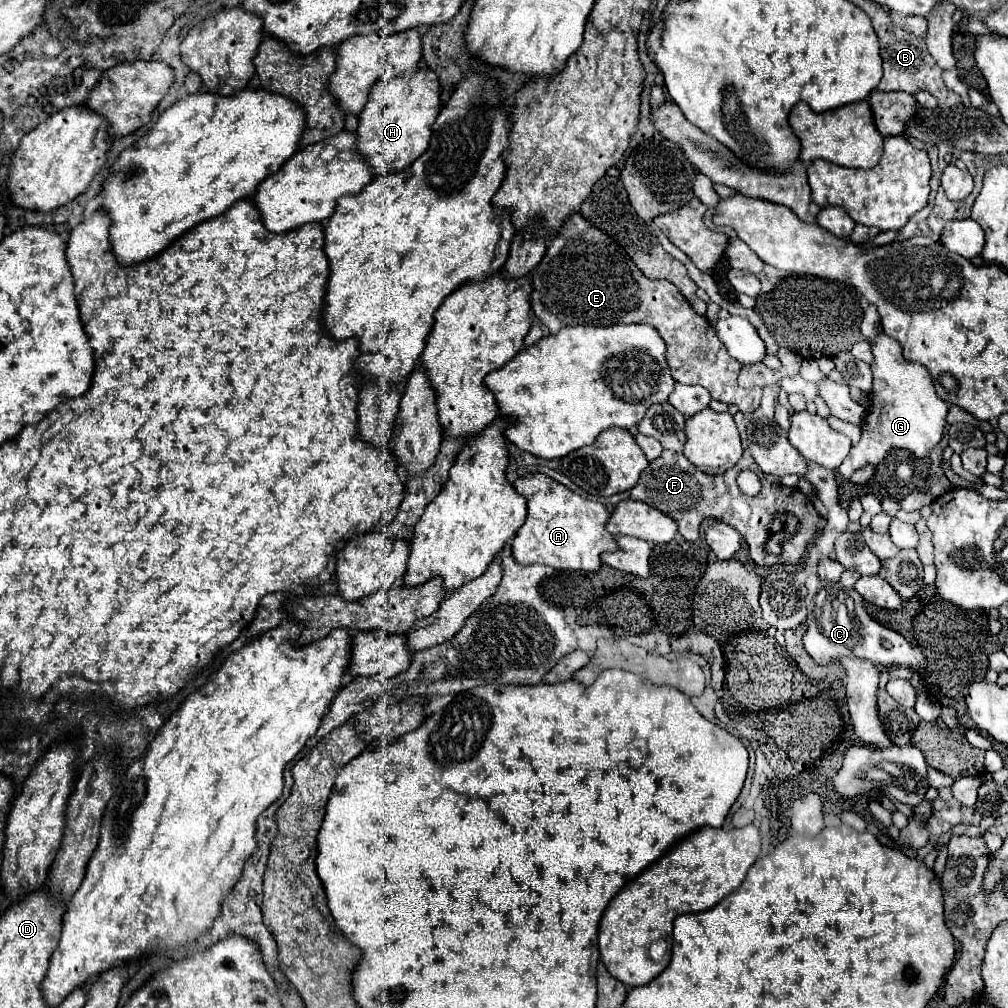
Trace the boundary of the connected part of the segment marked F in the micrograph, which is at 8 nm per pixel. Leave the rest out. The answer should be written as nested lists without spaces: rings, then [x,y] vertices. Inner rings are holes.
[[[664,450],[640,474],[638,484],[630,490],[630,498],[646,502],[646,504],[662,510],[670,518],[674,518],[678,522],[678,526],[680,526],[680,534],[688,542],[695,542],[699,538],[700,524],[702,524],[702,520],[706,516],[714,516],[714,518],[734,526],[744,536],[744,540],[748,542],[750,558],[758,566],[798,564],[806,556],[808,544],[812,542],[816,532],[824,528],[824,520],[820,518],[820,514],[812,506],[812,502],[796,488],[788,488],[788,486],[782,486],[782,484],[768,484],[768,480],[760,472],[760,468],[756,466],[756,462],[754,462],[754,458],[752,458],[752,454],[748,450],[744,450],[742,460],[734,468],[730,468],[726,474],[718,474],[718,476],[704,474],[694,464],[690,464],[690,460],[684,454]],[[742,470],[752,470],[752,472],[756,472],[760,476],[762,490],[756,496],[746,496],[746,494],[740,492],[740,488],[736,484],[736,476]],[[706,506],[708,506],[708,514],[706,514]],[[792,510],[796,510],[798,532],[788,542],[782,544],[782,554],[770,556],[766,552],[766,548],[764,548],[766,540],[770,538],[770,524],[776,518],[776,514],[792,514]]]

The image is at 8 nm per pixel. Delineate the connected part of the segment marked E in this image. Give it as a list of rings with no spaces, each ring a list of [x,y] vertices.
[[[580,212],[570,214],[562,222],[542,262],[532,270],[532,284],[532,312],[550,334],[556,334],[564,326],[578,324],[650,324],[666,342],[666,360],[676,382],[704,386],[714,400],[736,404],[744,414],[760,406],[762,388],[738,388],[742,364],[730,358],[706,316],[700,316],[674,284],[646,278],[624,248],[600,228],[586,222]]]

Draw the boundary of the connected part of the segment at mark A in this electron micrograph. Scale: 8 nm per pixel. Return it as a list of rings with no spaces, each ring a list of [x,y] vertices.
[[[530,474],[514,482],[518,494],[528,500],[528,516],[512,540],[514,558],[520,564],[546,564],[556,570],[600,570],[600,554],[618,550],[616,538],[606,530],[610,512],[604,504],[582,498],[546,474]]]

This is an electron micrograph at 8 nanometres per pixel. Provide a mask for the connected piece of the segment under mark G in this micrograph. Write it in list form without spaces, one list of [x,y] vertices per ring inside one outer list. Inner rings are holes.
[[[878,334],[878,338],[872,342],[872,354],[874,388],[870,392],[870,408],[878,408],[878,412],[868,410],[862,424],[860,442],[852,446],[848,458],[840,464],[838,472],[844,478],[850,478],[852,472],[862,466],[880,464],[884,454],[894,448],[910,450],[918,458],[928,458],[930,452],[942,442],[946,430],[948,404],[938,398],[928,370],[922,364],[906,360],[902,356],[900,344],[886,334]]]

